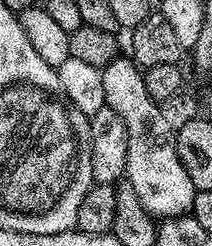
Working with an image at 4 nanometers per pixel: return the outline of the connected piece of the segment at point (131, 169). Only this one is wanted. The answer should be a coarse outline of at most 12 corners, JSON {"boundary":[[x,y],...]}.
{"boundary":[[139,65],[102,68],[129,134],[125,179],[153,218],[188,215],[196,190]]}

